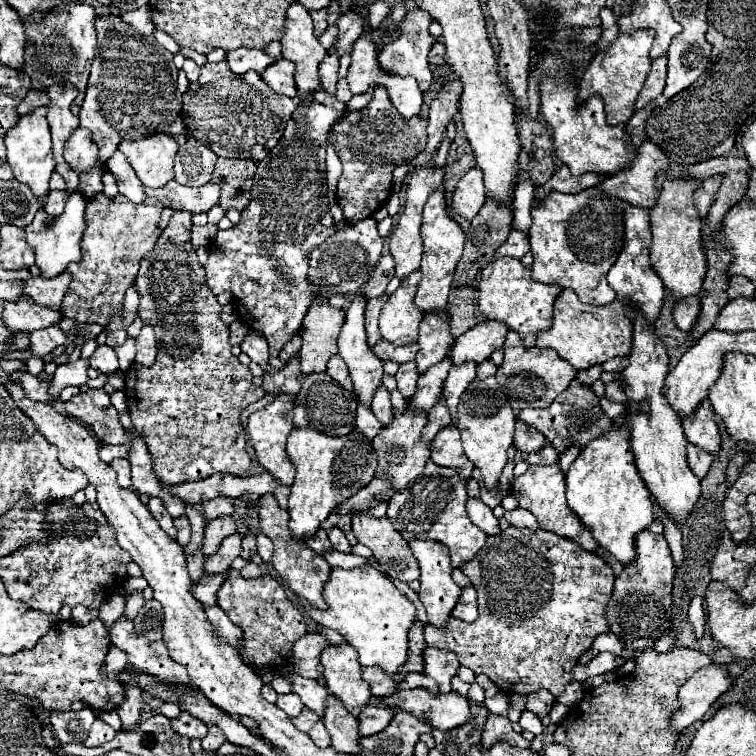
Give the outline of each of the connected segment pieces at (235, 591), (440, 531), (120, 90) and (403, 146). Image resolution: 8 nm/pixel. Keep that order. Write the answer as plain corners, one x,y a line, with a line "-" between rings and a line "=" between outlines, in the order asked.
237,569
229,575
217,591
217,605
227,613
231,623
243,631
243,659
255,669
281,669
291,659
291,647
307,633
303,613
287,597
283,585
273,577
245,579
=
427,461
423,473
415,481
411,481
405,487
405,491
395,493
389,499
389,509
387,509
387,517
391,519
393,527
403,535
405,541
425,539
447,545
451,551
453,567
461,567
461,563
471,561
487,539
487,535
477,525
473,525
465,513
465,501
467,501
465,483
461,481
461,499
457,495
457,485
459,477
455,469
439,467
433,461
=
115,13
99,17
95,29
97,53
79,113
79,127
91,131
93,141
99,145
101,161
107,161
115,153
121,139
143,139
153,133
189,135
183,127
181,93
177,91
173,55
163,49
155,37
143,37
=
379,85
371,103
333,125
333,147
343,161
343,175
337,185
337,205
343,209
347,221
367,219
379,209
391,195
391,173
397,165
411,163
427,141
427,121
411,117
409,121
391,103
387,89

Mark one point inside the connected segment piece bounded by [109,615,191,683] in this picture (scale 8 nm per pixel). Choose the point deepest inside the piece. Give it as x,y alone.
154,658

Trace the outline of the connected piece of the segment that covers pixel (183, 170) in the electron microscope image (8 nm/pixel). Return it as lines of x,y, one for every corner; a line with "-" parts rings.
193,137
179,147
175,157
175,179
189,187
199,187
211,181
217,155
207,147
195,141

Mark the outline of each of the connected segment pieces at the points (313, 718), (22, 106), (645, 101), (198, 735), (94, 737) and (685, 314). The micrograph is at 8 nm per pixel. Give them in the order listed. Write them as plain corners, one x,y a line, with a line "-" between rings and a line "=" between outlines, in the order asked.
303,707
301,715
293,719
293,725
295,725
299,731
303,731
303,733
309,733
317,721
319,721
319,715
315,715
311,709
=
31,89
31,91
27,93
27,97
19,103
17,113
19,113
19,115
27,115
27,113
31,113
31,111
33,111
33,109
37,109
37,107
47,107
47,103
49,103
47,93
=
657,57
651,63
651,71
649,71
647,81
645,81
645,87
635,101
635,111
641,111
643,107
653,103
663,93
663,89
665,89
665,67
667,67
667,57
=
181,713
179,719
171,721
175,733
183,735
183,737
189,737
189,739
203,739
207,735
207,725
187,713
=
96,718
93,723
93,727
91,727
89,731
89,735
87,735
87,739
84,741
84,746
97,747
99,745
103,745
103,743
111,741
111,739
113,739
113,735
115,735
113,727
111,727
111,725
107,725
105,721
=
699,297
681,299
673,309
673,317
675,317
675,323
679,329
691,331
699,317

